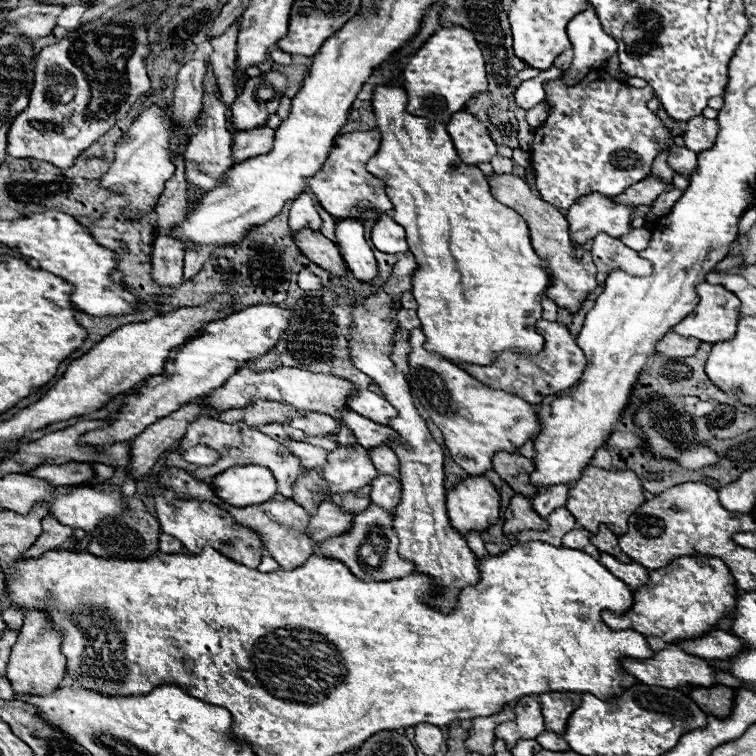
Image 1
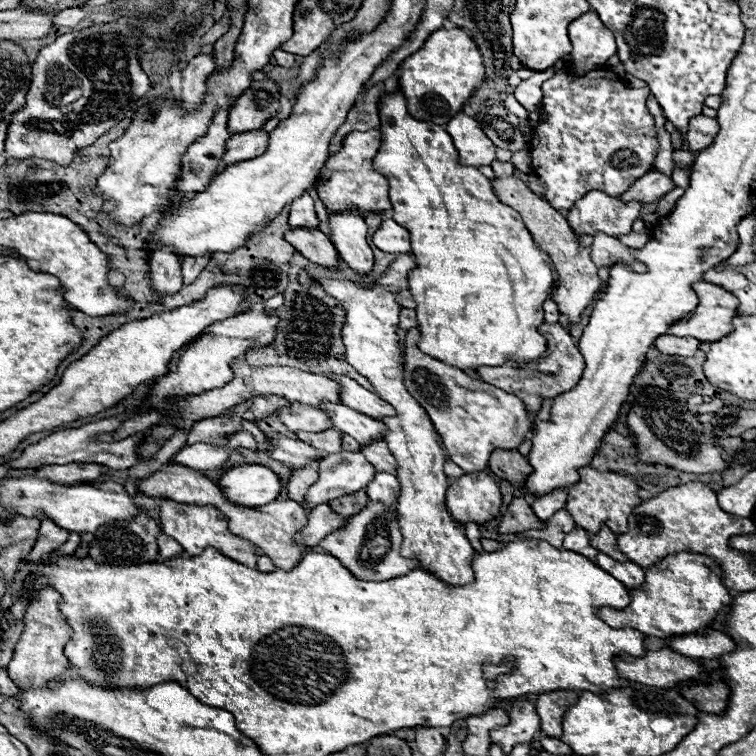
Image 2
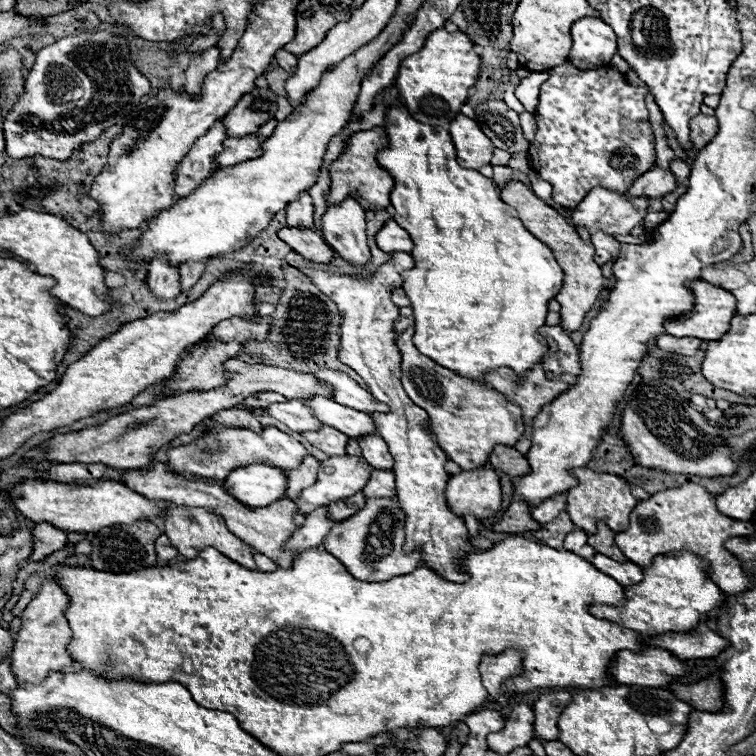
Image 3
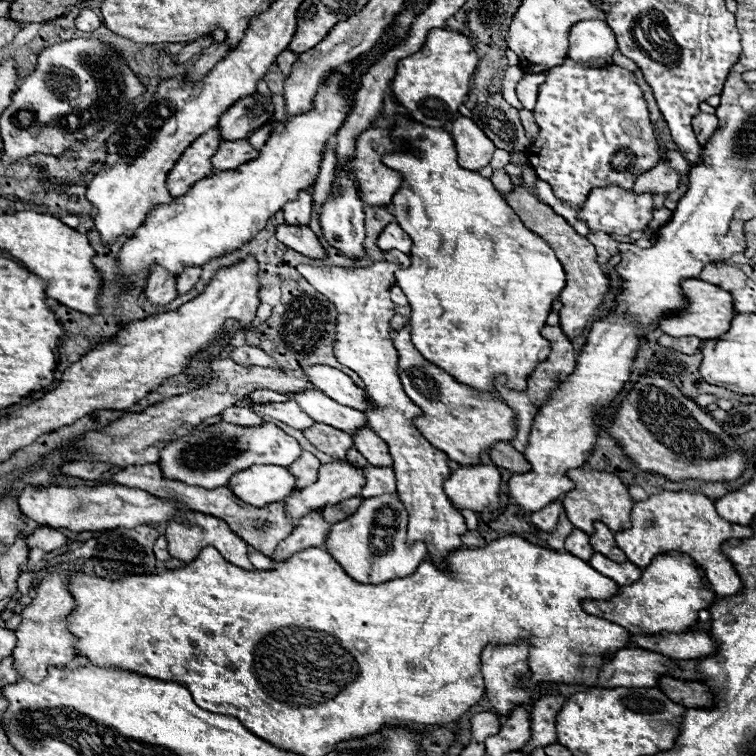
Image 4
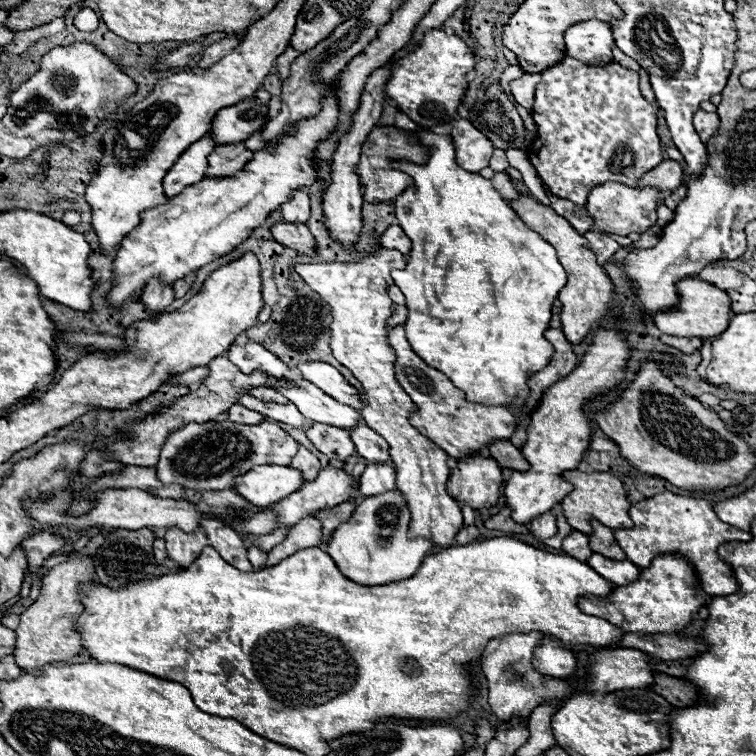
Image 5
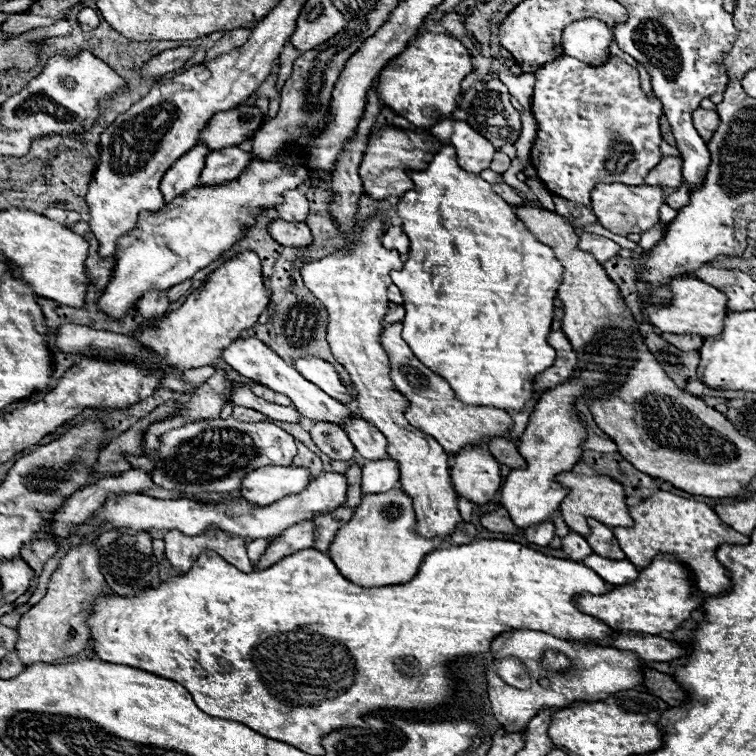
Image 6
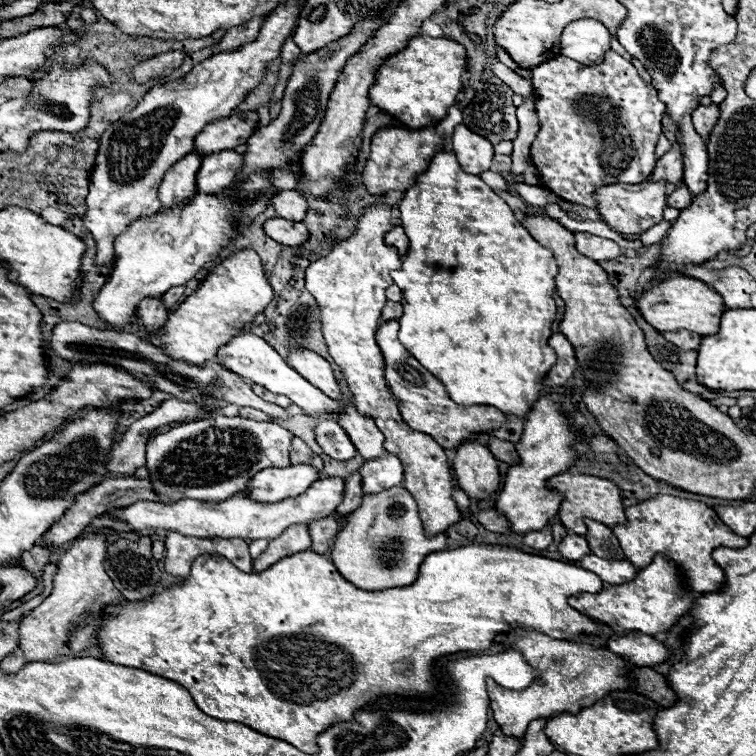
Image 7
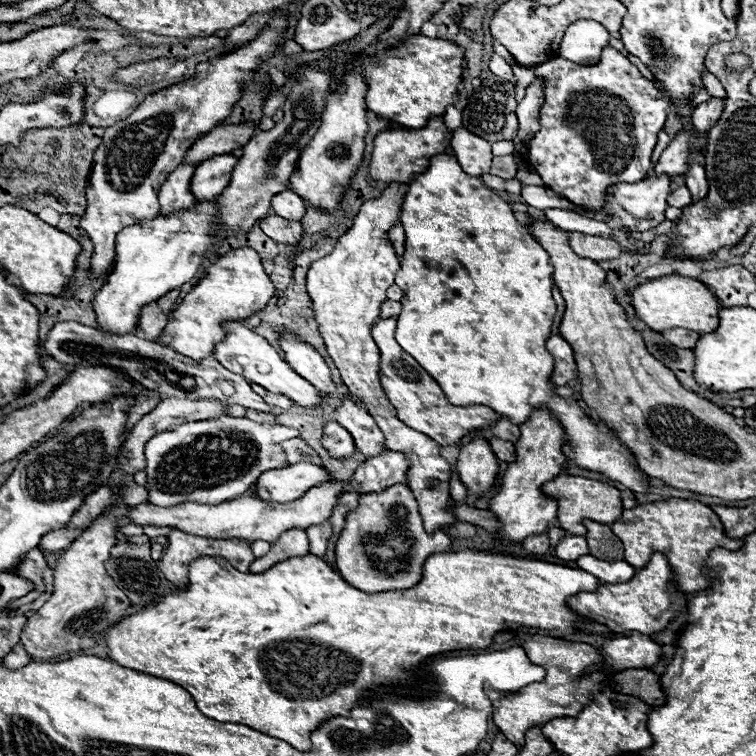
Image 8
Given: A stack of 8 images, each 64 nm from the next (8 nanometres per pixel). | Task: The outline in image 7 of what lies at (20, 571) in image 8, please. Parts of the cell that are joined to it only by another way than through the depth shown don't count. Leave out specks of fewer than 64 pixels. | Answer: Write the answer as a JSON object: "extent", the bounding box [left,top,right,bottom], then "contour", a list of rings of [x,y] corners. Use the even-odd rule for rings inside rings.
{"extent":[20,546,50,580],"contour":[[[34,546],[32,550],[22,554],[20,566],[26,568],[26,572],[30,572],[36,580],[40,580],[42,568],[48,564],[48,556],[50,556],[50,548],[46,548],[46,546]]]}

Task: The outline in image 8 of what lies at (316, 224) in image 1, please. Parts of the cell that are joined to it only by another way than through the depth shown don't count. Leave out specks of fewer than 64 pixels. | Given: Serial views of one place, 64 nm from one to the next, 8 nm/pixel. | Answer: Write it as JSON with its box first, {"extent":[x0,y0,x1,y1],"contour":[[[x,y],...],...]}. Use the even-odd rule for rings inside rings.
{"extent":[272,190,306,220],"contour":[[[284,190],[272,198],[272,210],[286,220],[302,220],[306,212],[306,202],[292,190]]]}

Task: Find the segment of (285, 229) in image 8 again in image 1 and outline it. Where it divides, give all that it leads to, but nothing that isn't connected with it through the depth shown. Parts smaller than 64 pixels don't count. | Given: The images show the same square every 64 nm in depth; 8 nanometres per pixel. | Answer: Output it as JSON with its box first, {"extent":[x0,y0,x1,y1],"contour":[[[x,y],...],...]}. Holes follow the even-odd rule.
{"extent":[292,230,346,276],"contour":[[[300,230],[292,234],[294,244],[302,250],[302,254],[318,264],[320,268],[332,272],[334,276],[342,276],[346,272],[346,262],[342,260],[338,246],[334,242],[330,242],[326,236],[322,236],[320,232],[314,230]]]}

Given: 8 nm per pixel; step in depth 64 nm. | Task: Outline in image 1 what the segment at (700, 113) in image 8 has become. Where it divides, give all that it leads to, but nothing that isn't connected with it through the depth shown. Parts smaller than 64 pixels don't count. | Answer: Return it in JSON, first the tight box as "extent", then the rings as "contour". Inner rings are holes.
{"extent":[684,116,718,152],"contour":[[[694,116],[688,122],[686,134],[684,134],[686,148],[690,148],[694,152],[708,150],[716,142],[716,134],[718,134],[718,122],[716,120],[710,120],[704,116]]]}

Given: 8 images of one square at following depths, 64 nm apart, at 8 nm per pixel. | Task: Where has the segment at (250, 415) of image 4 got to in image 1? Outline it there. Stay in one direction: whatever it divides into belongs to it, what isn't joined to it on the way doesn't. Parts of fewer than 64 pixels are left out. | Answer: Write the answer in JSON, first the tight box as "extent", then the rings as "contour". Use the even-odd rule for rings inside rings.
{"extent":[166,416,304,498],"contour":[[[200,416],[198,420],[194,420],[190,426],[188,426],[188,432],[186,436],[182,438],[180,442],[180,448],[168,456],[166,460],[166,466],[180,466],[184,468],[186,472],[190,472],[192,476],[196,476],[198,480],[210,480],[214,478],[216,474],[224,472],[226,468],[230,466],[242,466],[242,464],[260,464],[260,466],[266,466],[272,470],[276,482],[278,482],[278,494],[282,494],[284,498],[292,498],[294,492],[292,492],[292,484],[296,482],[298,474],[304,474],[304,466],[298,464],[298,460],[276,440],[268,438],[266,434],[262,434],[260,430],[256,428],[250,428],[250,426],[244,426],[244,422],[234,422],[234,424],[226,424],[226,422],[220,422],[216,418],[210,418],[210,416]],[[196,444],[206,444],[214,450],[218,450],[222,454],[222,460],[218,460],[212,468],[198,468],[194,464],[188,464],[186,460],[180,460],[182,458],[182,452],[188,450],[190,446],[196,446]]]}

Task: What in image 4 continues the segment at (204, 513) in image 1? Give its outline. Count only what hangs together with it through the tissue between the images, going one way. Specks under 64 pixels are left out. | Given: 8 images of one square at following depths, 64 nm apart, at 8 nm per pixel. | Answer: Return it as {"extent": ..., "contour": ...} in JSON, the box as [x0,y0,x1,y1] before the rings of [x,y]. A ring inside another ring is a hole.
{"extent":[164,512,254,570],"contour":[[[188,512],[186,516],[190,520],[190,526],[184,526],[180,520],[172,520],[168,524],[168,528],[166,528],[166,534],[164,536],[168,540],[168,552],[170,552],[172,558],[178,558],[182,562],[192,562],[200,554],[200,550],[204,546],[216,546],[216,550],[228,562],[232,562],[234,566],[244,568],[244,570],[254,570],[254,566],[248,560],[248,544],[240,536],[236,536],[228,528],[228,524],[224,520],[220,520],[216,516],[210,516],[210,514],[202,514],[202,512]]]}

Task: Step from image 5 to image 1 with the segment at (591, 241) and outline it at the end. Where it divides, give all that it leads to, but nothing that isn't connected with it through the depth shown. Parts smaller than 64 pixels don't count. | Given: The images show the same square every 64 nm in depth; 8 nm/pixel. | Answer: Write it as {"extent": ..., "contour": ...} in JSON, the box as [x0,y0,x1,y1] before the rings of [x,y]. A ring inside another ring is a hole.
{"extent":[590,234,652,276],"contour":[[[598,234],[590,252],[598,272],[612,272],[616,268],[622,268],[634,276],[652,274],[652,264],[648,260],[640,258],[638,252],[624,246],[618,238],[610,238],[608,234]]]}

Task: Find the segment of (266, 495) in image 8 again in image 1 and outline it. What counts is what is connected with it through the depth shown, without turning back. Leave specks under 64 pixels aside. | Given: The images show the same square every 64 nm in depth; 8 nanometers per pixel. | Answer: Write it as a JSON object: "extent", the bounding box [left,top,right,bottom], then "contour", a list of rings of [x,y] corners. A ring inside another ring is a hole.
{"extent":[212,466,276,506],"contour":[[[232,466],[214,476],[212,488],[216,496],[234,506],[264,504],[276,496],[276,480],[264,466]]]}

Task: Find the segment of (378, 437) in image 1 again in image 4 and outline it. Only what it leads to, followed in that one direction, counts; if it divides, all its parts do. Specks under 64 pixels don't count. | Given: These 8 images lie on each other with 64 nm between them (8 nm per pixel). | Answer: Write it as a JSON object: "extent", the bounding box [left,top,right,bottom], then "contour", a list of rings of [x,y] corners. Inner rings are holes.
{"extent":[288,388,368,434],"contour":[[[310,388],[304,392],[292,392],[292,394],[288,394],[288,398],[296,400],[298,406],[314,422],[322,422],[322,424],[330,424],[334,428],[342,428],[342,432],[354,434],[358,428],[368,426],[364,412],[342,406],[316,388]]]}

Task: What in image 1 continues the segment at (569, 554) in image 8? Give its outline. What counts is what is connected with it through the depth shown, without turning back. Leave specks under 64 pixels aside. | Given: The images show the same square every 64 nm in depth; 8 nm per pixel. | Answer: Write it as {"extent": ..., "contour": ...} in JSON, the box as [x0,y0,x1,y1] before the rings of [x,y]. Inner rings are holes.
{"extent":[564,528,600,558],"contour":[[[574,528],[574,530],[570,530],[566,536],[564,536],[564,548],[572,548],[572,550],[580,550],[580,552],[586,552],[586,554],[590,554],[590,556],[594,556],[594,558],[598,558],[600,556],[600,552],[598,552],[598,548],[594,548],[592,544],[590,544],[590,534],[586,534],[588,530],[584,530],[584,528]]]}

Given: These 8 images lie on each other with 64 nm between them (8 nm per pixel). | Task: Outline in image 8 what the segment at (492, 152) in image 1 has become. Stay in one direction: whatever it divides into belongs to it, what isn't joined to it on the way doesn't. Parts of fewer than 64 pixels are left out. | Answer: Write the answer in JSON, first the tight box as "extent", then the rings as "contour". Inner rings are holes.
{"extent":[450,128,490,176],"contour":[[[458,128],[454,130],[450,146],[458,164],[468,176],[482,176],[490,170],[490,142],[482,140],[480,136],[474,136],[472,132],[466,132],[466,128]]]}

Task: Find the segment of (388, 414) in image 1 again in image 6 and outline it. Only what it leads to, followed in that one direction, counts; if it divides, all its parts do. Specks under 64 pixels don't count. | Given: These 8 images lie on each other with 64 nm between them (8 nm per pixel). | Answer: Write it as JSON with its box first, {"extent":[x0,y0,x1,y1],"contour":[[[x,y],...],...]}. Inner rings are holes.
{"extent":[294,356,352,404],"contour":[[[304,356],[294,360],[294,368],[312,384],[316,384],[318,388],[322,388],[328,396],[336,398],[342,404],[350,404],[352,398],[346,390],[346,386],[342,386],[340,376],[336,374],[336,370],[332,368],[330,362],[320,360],[316,356]]]}

